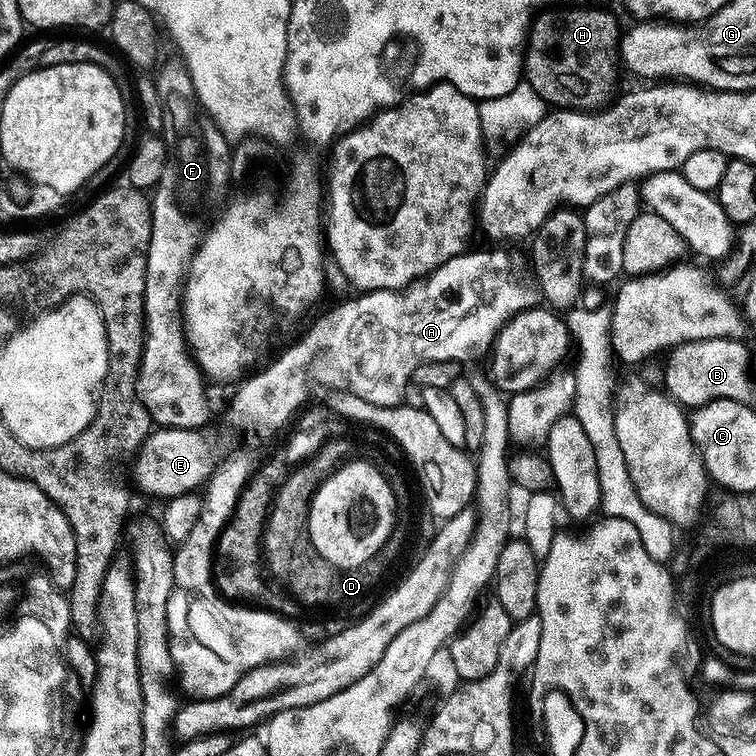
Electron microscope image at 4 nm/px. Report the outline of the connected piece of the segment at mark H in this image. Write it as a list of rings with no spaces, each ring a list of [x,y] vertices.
[[[600,8],[552,11],[541,11],[528,30],[526,51],[522,56],[526,83],[534,86],[545,105],[560,110],[592,110],[607,105],[617,95],[616,83],[622,73],[618,59],[622,27],[610,13]]]

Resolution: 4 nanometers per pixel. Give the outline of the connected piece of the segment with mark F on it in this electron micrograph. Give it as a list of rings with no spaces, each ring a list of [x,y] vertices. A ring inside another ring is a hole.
[[[183,63],[168,64],[154,79],[158,90],[158,98],[164,105],[164,124],[162,139],[168,148],[166,170],[151,193],[152,229],[150,230],[150,246],[146,258],[146,290],[144,291],[144,353],[140,359],[140,372],[136,375],[136,396],[146,406],[153,425],[161,428],[194,428],[205,427],[204,423],[212,416],[212,408],[208,405],[208,392],[204,389],[206,377],[201,372],[191,351],[186,345],[178,309],[182,304],[182,283],[189,261],[200,244],[202,233],[206,228],[204,215],[208,208],[225,199],[228,176],[233,175],[230,142],[218,130],[218,126],[209,118],[207,112],[200,107],[196,99],[196,91],[188,69]]]

